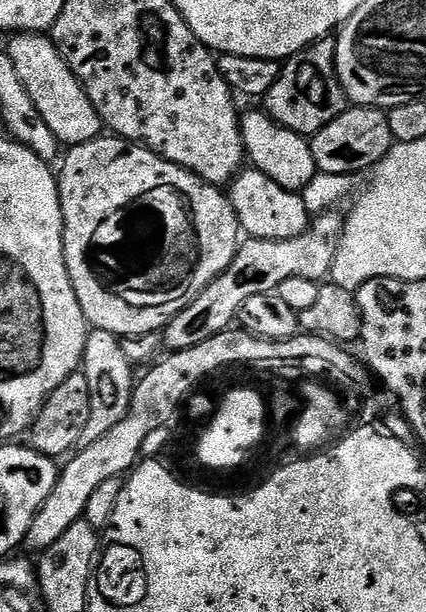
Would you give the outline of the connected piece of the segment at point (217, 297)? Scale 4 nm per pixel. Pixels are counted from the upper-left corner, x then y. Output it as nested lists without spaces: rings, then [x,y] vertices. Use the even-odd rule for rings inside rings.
[[[335,210],[320,211],[308,223],[307,229],[301,234],[297,234],[297,238],[289,238],[288,240],[244,239],[239,245],[233,262],[229,262],[227,269],[217,278],[213,278],[213,282],[209,282],[209,286],[205,286],[205,290],[201,290],[201,294],[197,294],[197,298],[193,298],[193,302],[189,302],[189,306],[185,306],[185,310],[181,310],[181,314],[177,314],[167,323],[166,328],[162,329],[162,343],[168,344],[166,347],[170,351],[180,352],[189,346],[197,346],[201,342],[205,342],[205,338],[213,338],[217,334],[228,331],[232,327],[233,321],[238,317],[241,306],[245,306],[245,302],[249,302],[249,298],[253,298],[253,294],[275,292],[281,286],[281,282],[285,282],[285,278],[309,278],[316,282],[326,281],[330,277],[331,267],[337,258],[337,246],[341,246],[341,238],[343,237],[345,220],[342,215],[339,217],[337,213],[338,211]]]

